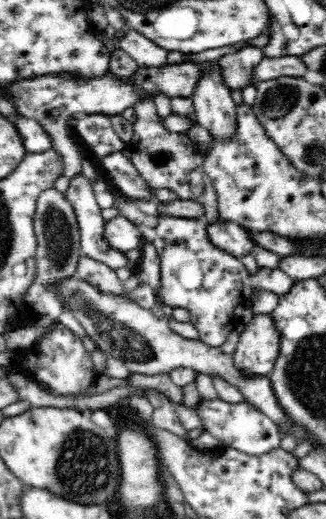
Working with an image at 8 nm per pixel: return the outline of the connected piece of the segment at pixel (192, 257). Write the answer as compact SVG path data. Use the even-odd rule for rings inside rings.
M158 215L158 223L151 232L152 243L160 256L161 270L159 293L154 295L155 305L186 309L190 313L190 323L199 333L199 340L218 348L238 327L240 320L234 313L236 307L250 307L260 289L272 291L279 297L286 295L295 281L280 269L260 268L257 273L250 274L240 259L212 243L207 226L201 218Z

